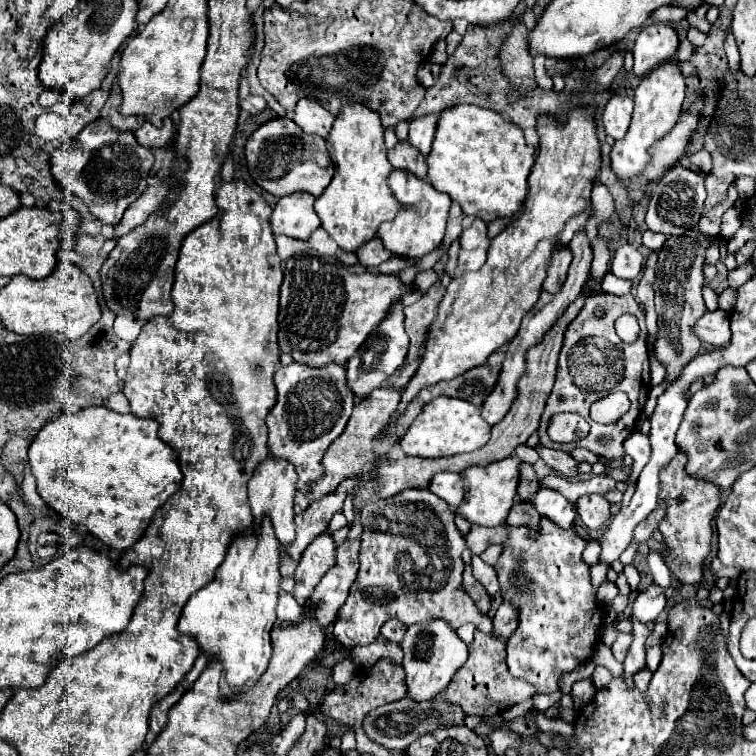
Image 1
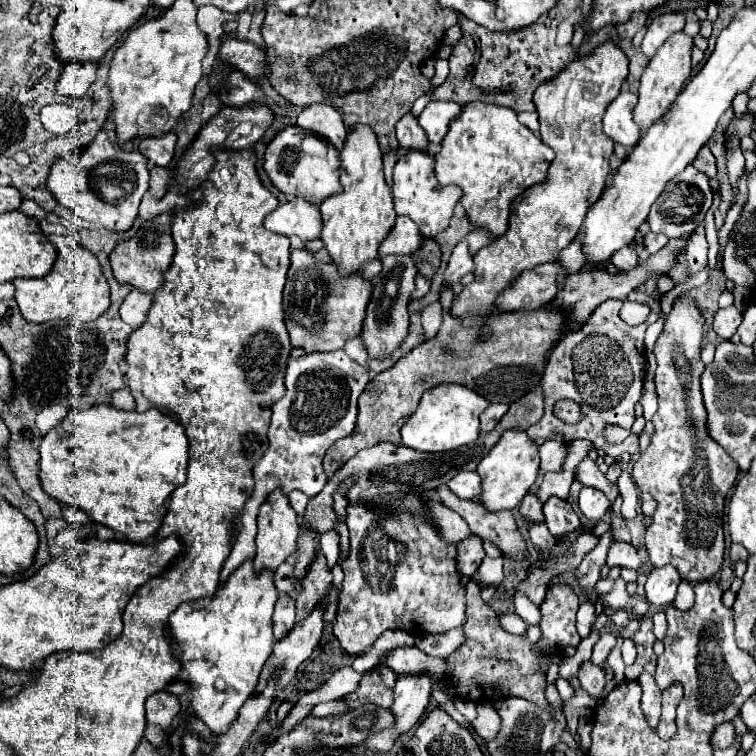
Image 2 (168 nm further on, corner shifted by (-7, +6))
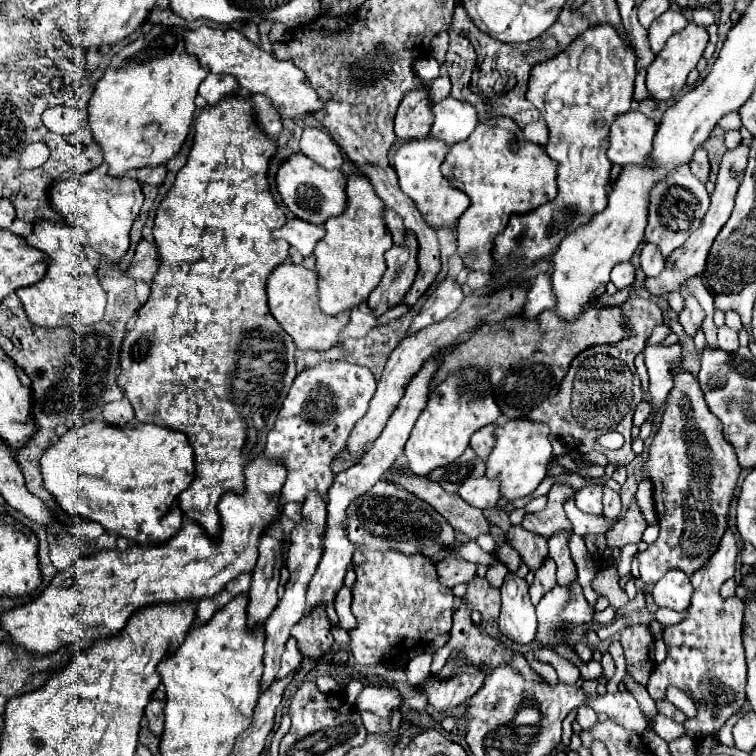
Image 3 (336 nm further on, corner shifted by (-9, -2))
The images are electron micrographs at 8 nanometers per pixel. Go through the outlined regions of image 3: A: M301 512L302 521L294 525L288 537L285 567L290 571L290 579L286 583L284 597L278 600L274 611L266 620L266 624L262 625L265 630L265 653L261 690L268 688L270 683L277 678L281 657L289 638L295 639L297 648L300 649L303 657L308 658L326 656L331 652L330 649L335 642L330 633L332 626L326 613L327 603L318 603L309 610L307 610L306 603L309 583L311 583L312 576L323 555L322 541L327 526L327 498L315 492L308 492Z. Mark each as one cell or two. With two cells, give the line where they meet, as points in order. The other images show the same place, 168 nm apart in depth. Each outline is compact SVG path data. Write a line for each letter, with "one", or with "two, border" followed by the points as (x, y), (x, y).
A: two, border (307, 611), (290, 630), (291, 637)

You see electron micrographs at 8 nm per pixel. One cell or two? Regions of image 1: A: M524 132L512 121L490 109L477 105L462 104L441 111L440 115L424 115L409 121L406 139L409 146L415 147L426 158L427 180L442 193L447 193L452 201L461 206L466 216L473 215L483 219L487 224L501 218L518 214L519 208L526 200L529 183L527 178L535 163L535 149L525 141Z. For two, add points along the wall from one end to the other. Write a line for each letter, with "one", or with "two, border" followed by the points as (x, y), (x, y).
A: two, border (438, 115), (431, 147), (426, 158)

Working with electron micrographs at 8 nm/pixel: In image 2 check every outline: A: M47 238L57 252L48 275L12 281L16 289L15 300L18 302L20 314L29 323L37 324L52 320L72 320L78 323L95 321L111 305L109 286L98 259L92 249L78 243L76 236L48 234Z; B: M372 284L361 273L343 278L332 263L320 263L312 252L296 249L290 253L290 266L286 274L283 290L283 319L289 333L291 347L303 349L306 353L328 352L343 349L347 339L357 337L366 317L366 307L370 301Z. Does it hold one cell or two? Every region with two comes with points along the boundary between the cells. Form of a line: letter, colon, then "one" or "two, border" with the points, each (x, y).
A: one
B: one

